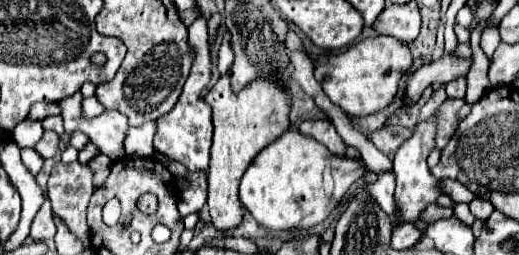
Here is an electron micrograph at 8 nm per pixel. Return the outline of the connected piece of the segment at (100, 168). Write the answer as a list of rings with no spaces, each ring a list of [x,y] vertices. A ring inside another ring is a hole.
[[[99,152],[95,158],[91,158],[91,160],[87,162],[87,166],[93,170],[93,182],[95,182],[97,186],[101,186],[103,180],[107,178],[107,172],[109,172],[111,160],[109,160],[105,154]]]

